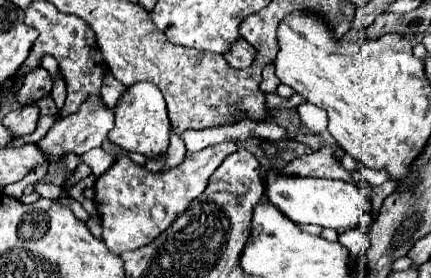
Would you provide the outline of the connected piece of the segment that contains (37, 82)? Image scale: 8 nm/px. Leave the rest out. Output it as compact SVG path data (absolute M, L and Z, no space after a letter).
M40 67L40 71L32 71L24 77L22 87L16 91L16 101L20 105L34 105L38 99L48 95L52 91L52 81L46 69Z

